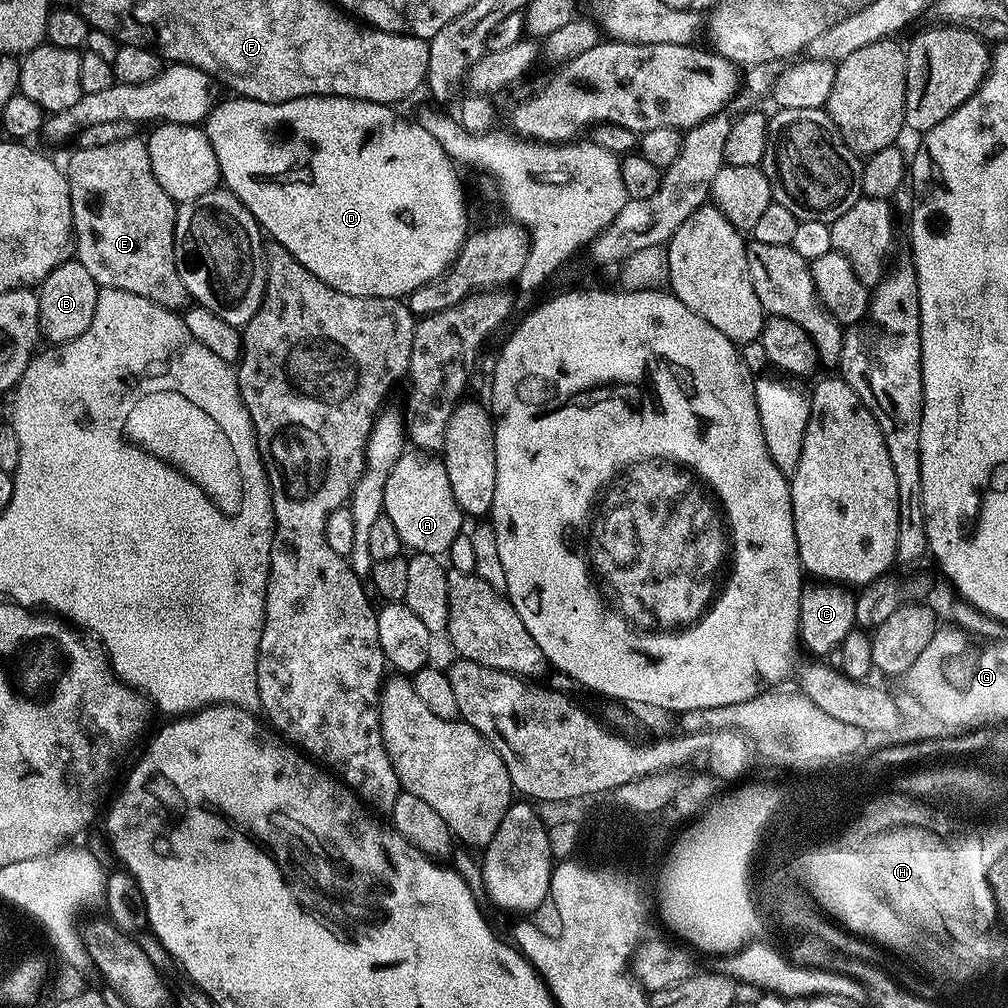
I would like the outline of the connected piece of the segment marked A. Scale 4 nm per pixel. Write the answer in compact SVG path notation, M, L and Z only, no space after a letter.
M408 450L400 456L386 480L383 515L394 522L398 538L405 549L439 557L447 553L450 542L461 535L466 517L450 486L443 459L420 450Z

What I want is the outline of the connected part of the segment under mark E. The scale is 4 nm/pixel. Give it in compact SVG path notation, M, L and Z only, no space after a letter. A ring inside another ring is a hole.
M133 138L114 142L110 146L77 147L68 160L66 175L72 199L72 230L74 252L90 272L100 288L117 288L153 300L169 310L189 307L190 297L176 265L176 210L177 201L168 197L158 186L150 166L150 154L143 139Z

